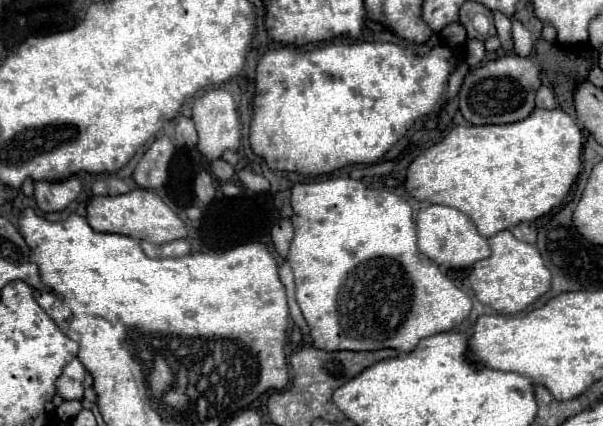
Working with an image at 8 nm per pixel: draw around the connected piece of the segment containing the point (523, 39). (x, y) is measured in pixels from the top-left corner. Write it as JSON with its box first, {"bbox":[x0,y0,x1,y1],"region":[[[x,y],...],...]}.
{"bbox":[512,22,532,56],"region":[[[514,22],[512,34],[514,34],[514,52],[518,56],[528,56],[530,50],[532,50],[532,36],[530,36],[530,32],[520,22]]]}

